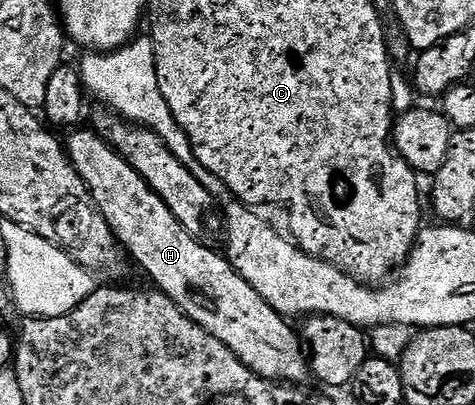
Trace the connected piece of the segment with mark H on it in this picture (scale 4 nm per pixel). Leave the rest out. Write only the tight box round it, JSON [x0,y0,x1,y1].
[65,128,309,384]

